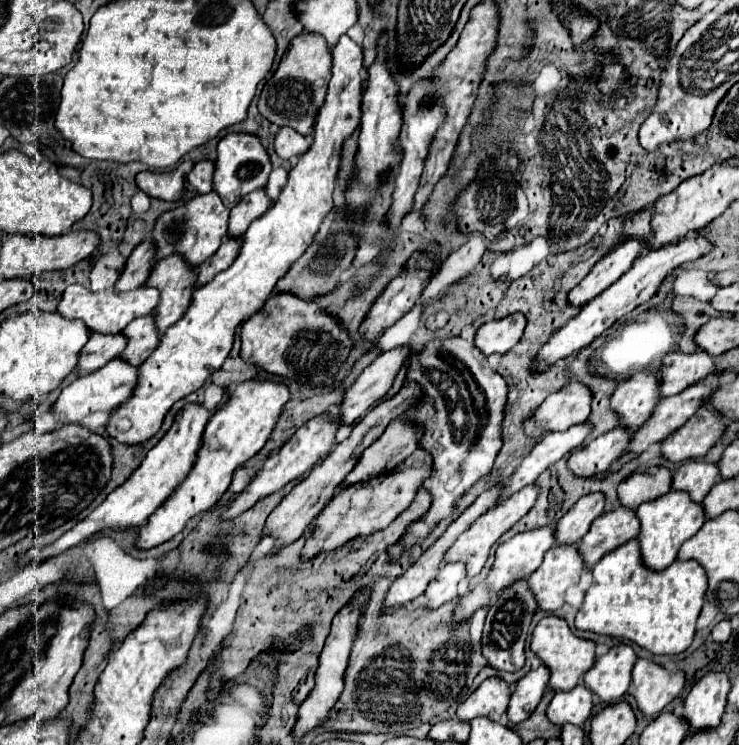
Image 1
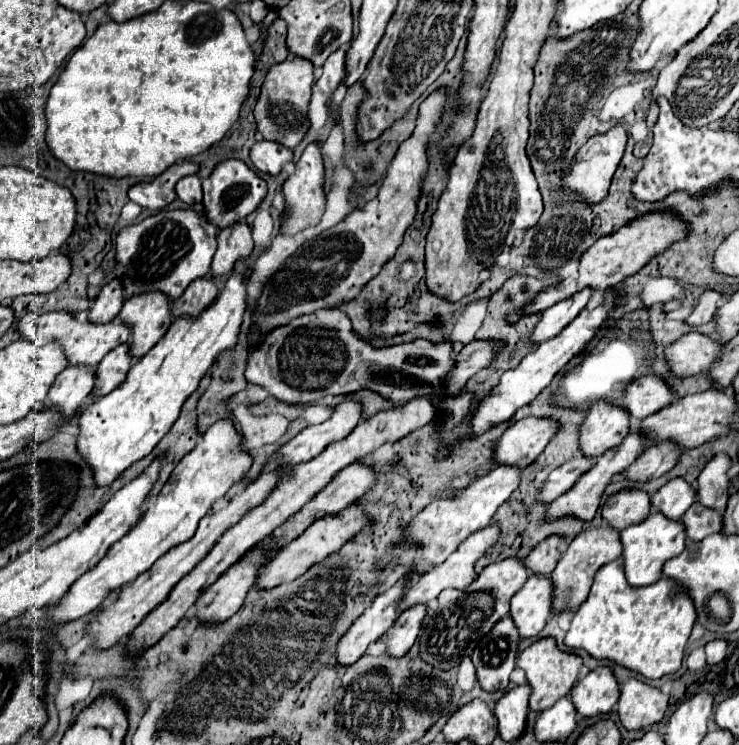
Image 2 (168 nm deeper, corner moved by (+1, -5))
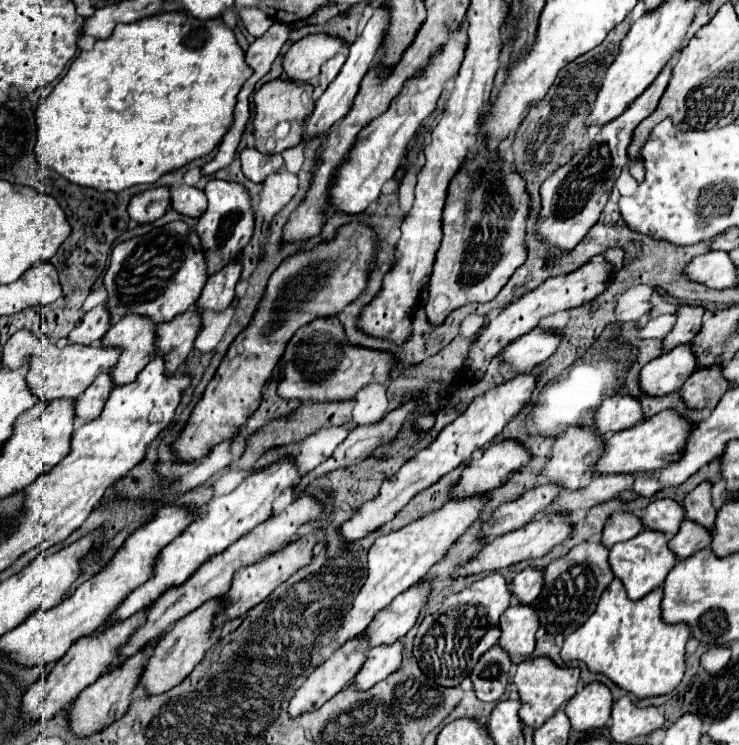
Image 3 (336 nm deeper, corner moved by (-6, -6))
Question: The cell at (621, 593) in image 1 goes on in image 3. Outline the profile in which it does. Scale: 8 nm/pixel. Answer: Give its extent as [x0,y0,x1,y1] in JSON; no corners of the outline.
[562,579,690,699]

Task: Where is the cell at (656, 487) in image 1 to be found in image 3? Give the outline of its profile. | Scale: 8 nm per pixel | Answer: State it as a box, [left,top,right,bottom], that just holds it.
[602,513,642,547]

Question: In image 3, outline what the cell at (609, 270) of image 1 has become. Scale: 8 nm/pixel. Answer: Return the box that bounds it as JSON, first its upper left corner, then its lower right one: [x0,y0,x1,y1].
[502,329,560,375]

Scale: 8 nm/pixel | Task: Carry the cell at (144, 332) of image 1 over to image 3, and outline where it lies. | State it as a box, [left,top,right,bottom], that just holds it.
[74,373,114,423]

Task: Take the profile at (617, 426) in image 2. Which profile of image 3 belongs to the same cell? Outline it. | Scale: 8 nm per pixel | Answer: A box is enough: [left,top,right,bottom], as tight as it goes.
[540,427,604,489]

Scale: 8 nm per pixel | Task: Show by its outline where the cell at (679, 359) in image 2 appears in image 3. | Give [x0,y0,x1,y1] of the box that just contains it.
[640,345,696,397]

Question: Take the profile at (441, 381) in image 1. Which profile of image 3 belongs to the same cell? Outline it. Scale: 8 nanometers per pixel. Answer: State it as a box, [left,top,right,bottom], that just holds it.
[278,317,396,401]

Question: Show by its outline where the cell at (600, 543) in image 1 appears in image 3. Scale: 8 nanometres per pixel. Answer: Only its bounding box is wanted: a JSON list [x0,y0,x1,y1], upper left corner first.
[532,543,614,635]

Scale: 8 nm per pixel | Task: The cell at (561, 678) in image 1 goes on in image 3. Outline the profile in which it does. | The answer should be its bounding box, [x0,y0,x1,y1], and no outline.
[512,657,580,729]

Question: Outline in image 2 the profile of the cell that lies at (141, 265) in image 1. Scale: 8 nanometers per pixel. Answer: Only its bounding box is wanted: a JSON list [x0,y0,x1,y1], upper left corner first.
[89,278,125,322]

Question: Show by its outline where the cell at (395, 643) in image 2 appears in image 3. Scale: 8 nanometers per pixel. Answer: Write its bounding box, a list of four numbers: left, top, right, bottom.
[350,641,402,693]

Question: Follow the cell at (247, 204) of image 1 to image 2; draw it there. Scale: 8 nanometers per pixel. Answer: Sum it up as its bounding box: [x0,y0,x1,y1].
[211,222,253,276]

